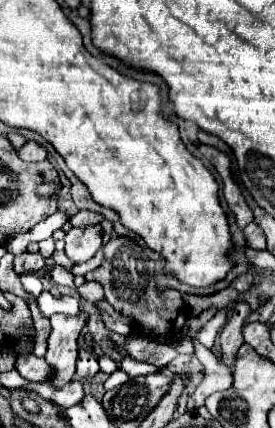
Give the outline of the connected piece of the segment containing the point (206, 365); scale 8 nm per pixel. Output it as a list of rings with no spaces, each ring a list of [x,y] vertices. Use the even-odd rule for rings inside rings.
[[[195,342],[195,356],[203,364],[203,382],[197,386],[197,390],[187,400],[187,410],[189,412],[201,408],[209,394],[227,390],[233,382],[233,378],[229,374],[229,368],[221,364],[221,360],[215,356],[213,350],[207,350],[205,346]]]

